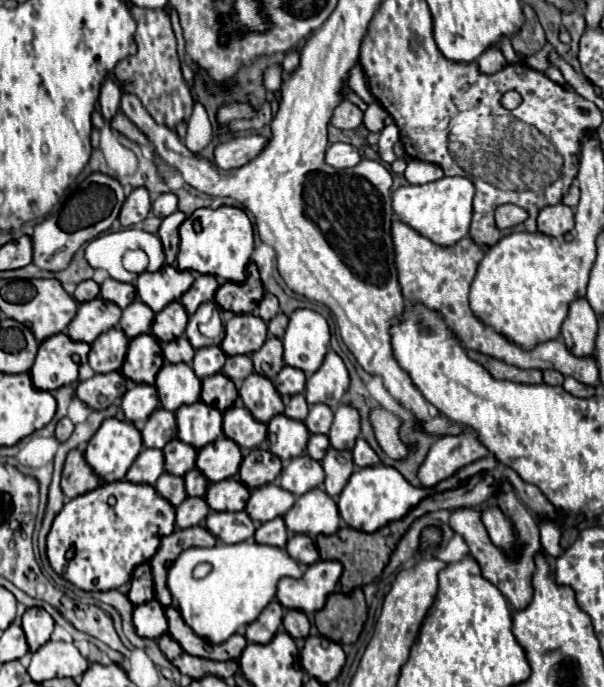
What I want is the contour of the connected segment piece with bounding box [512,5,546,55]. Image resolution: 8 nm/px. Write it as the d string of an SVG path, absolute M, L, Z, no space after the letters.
M524 5L522 11L524 11L526 21L524 21L522 29L518 31L518 35L512 39L512 45L514 45L516 51L520 51L520 53L524 53L524 55L534 55L534 53L540 51L540 49L544 47L544 43L546 43L544 29L542 29L542 25L540 25L536 13L532 11L532 7Z

